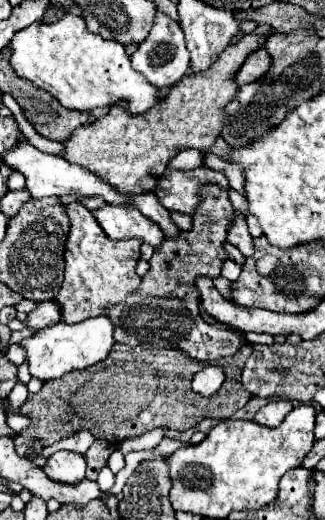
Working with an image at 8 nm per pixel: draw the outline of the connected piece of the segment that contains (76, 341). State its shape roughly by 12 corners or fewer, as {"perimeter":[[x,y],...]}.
{"perimeter":[[106,316],[58,322],[20,340],[30,376],[46,382],[104,360]]}

